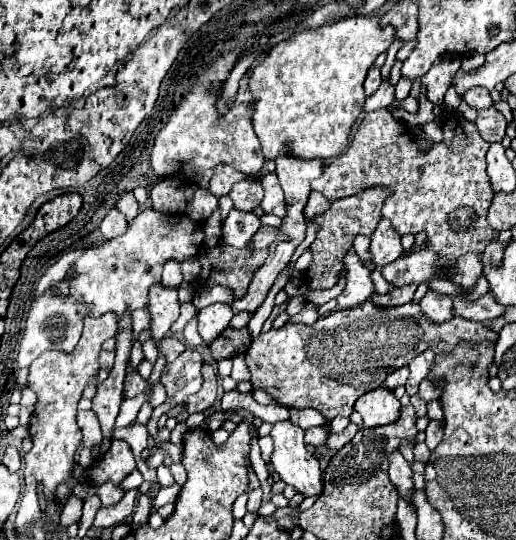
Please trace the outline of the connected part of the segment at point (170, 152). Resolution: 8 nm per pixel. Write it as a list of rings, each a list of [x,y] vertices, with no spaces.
[[[231,51],[225,57],[221,57],[217,63],[213,63],[201,75],[201,79],[191,87],[189,95],[183,99],[179,109],[169,117],[167,125],[157,135],[151,151],[151,165],[157,177],[171,175],[205,189],[213,175],[213,169],[221,163],[237,167],[245,175],[261,173],[265,157],[261,153],[261,145],[251,125],[251,111],[247,105],[253,101],[253,95],[247,89],[247,77],[241,79],[237,99],[231,103],[227,115],[217,117],[217,107],[215,107],[219,99],[217,91],[229,77],[237,55],[239,55],[237,51]]]

